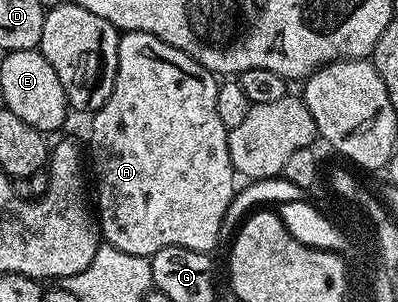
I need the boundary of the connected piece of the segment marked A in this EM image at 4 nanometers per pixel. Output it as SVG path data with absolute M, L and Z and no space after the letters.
M127 31L120 33L120 42L118 43L118 71L114 79L114 91L110 91L110 99L106 99L106 103L96 113L91 114L92 121L92 157L90 153L90 169L96 172L96 201L94 197L94 209L98 214L98 233L107 244L118 247L118 251L126 251L126 255L138 255L139 257L147 257L151 259L155 253L162 251L162 247L186 247L190 251L198 251L199 253L211 254L212 248L222 241L220 228L223 223L223 216L226 215L226 209L230 207L230 203L238 190L238 174L230 163L230 147L228 146L227 127L222 123L222 119L218 119L218 81L206 67L202 67L202 63L198 63L190 55L186 55L182 51L178 51L178 47L170 47L170 43L162 43L162 39L158 39L149 33L129 33Z

